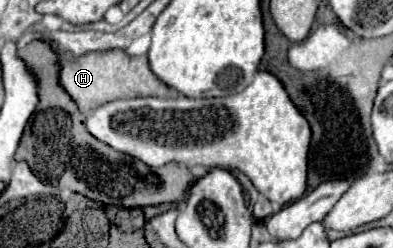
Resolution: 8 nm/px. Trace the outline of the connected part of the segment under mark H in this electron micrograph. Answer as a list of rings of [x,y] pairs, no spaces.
[[[105,50],[83,54],[79,58],[59,58],[59,82],[61,88],[77,102],[77,108],[85,114],[105,102],[135,96],[159,96],[177,98],[179,94],[165,86],[149,68],[147,56],[127,56],[123,50]]]

